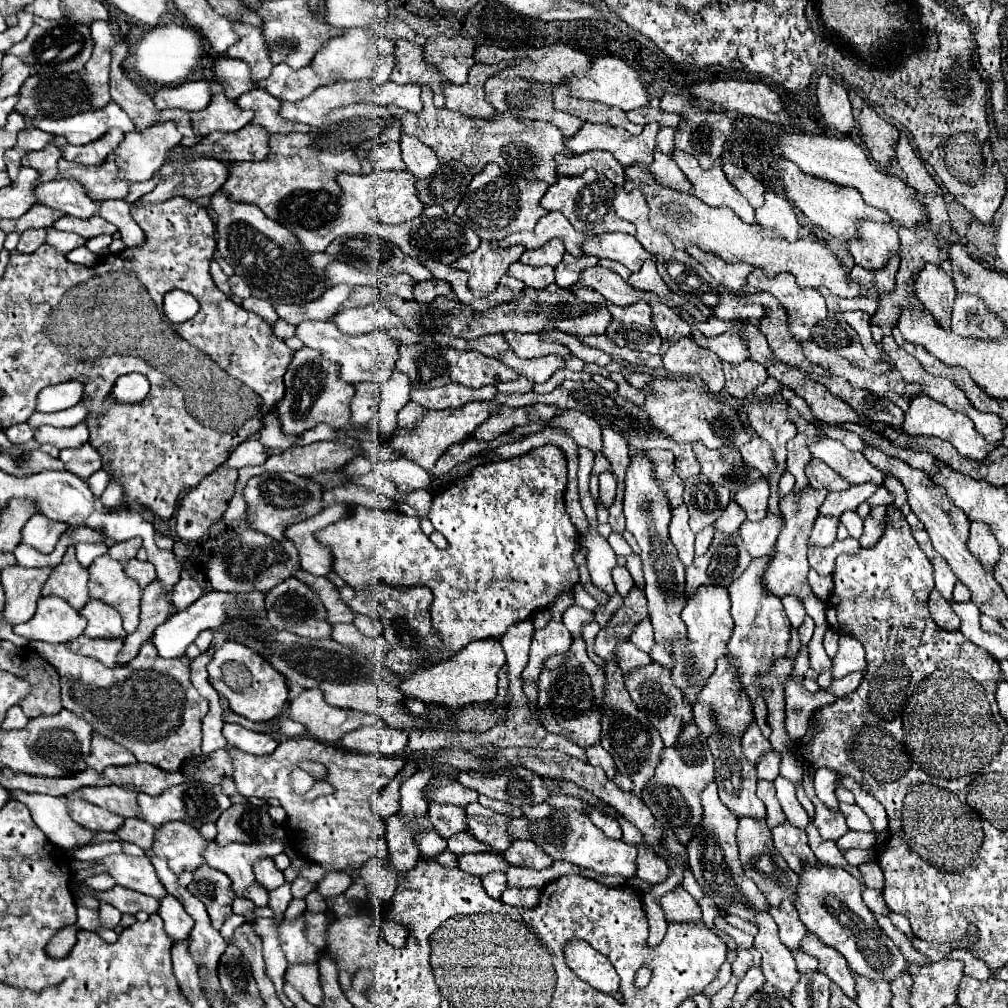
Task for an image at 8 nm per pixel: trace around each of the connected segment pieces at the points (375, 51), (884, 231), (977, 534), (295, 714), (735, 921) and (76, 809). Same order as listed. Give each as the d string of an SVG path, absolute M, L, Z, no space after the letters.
M350 28L342 36L332 38L326 42L326 46L314 56L312 66L322 74L322 78L338 78L338 80L374 80L376 84L388 82L394 66L396 66L396 56L394 56L394 46L396 42L390 38L382 36L372 36L362 28Z
M858 220L856 222L856 238L848 240L848 250L854 256L856 264L874 268L886 264L890 258L890 250L900 248L898 228L886 222L870 222Z
M972 522L970 524L968 548L974 550L974 554L978 554L978 558L982 558L982 562L986 562L986 568L990 572L1002 554L1002 546L994 538L992 526L988 526L986 522Z
M304 690L288 704L288 718L304 724L306 734L324 744L336 744L346 732L362 726L386 726L382 718L368 712L354 712L330 706L318 690Z
M728 916L728 918L726 918L726 922L728 922L728 924L732 924L732 926L736 926L736 928L740 928L742 932L750 932L752 936L756 936L756 932L758 932L758 926L754 926L752 922L746 922L746 920L742 920L742 918Z
M68 800L66 806L70 810L70 816L84 828L90 828L92 832L114 832L118 826L122 826L122 818L118 814L112 814L108 810L102 810L86 800Z

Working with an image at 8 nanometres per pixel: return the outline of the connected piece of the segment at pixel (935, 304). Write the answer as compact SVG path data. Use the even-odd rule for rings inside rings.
M926 264L924 270L914 278L914 292L922 302L924 310L928 310L940 326L950 326L952 302L956 296L954 280L936 264Z

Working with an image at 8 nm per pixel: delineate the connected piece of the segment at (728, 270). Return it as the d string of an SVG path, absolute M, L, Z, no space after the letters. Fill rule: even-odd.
M698 250L698 262L732 292L740 292L740 288L744 288L746 284L746 276L754 270L754 266L750 264L722 262L718 256L706 254L704 250Z

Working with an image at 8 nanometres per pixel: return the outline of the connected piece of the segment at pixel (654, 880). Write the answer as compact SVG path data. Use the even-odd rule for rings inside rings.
M638 848L638 872L636 876L648 884L660 884L668 878L670 866L660 860L654 852Z

